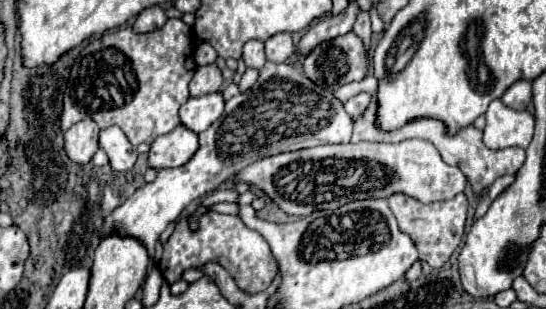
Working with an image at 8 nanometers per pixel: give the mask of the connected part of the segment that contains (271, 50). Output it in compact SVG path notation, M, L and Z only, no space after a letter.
M277 33L265 41L265 55L271 63L285 63L293 55L293 39L289 33Z

